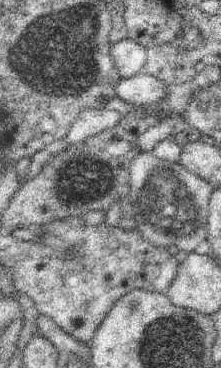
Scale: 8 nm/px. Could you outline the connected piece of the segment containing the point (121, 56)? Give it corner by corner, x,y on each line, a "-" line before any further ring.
130,38
123,39
112,46
111,58
123,79
131,79
143,73
147,62
145,47

